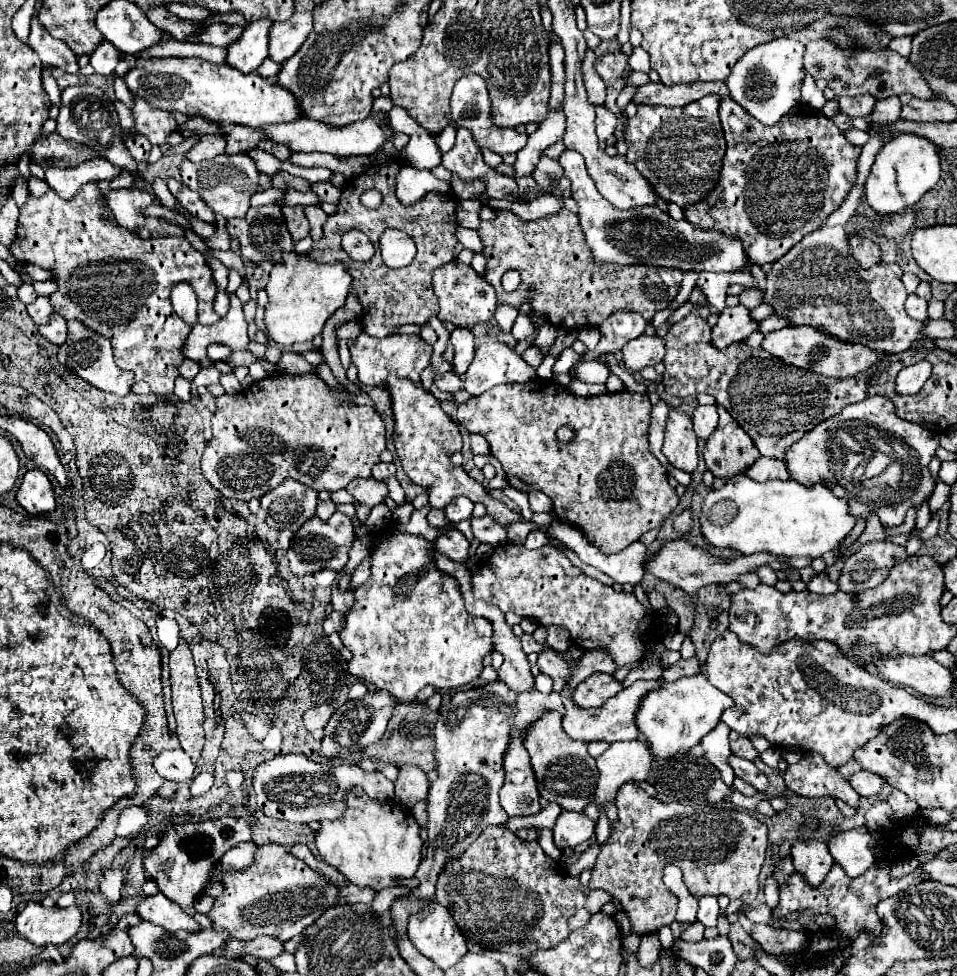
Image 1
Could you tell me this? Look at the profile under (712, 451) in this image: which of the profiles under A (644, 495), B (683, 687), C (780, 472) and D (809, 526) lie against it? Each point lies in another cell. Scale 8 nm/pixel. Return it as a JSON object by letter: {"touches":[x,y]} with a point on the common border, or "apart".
{"A":"apart","B":"apart","C":{"touches":[751,465]},"D":{"touches":[735,476]}}

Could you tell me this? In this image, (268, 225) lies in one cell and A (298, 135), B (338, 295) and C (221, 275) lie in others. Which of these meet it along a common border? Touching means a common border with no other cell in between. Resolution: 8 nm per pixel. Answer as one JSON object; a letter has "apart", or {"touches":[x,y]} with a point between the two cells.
{"A":"apart","B":{"touches":[282,257]},"C":"apart"}

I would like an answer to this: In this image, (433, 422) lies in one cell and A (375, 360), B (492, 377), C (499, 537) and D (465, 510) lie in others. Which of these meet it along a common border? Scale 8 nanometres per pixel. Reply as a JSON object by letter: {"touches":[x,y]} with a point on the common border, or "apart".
{"A":{"touches":[400,376]},"B":"apart","C":{"touches":[495,521]},"D":{"touches":[457,497]}}

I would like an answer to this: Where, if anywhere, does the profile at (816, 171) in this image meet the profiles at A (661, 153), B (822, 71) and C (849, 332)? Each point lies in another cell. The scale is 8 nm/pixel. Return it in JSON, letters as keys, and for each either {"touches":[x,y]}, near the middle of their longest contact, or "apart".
{"A":{"touches":[721,159]},"B":"apart","C":{"touches":[790,248]}}

